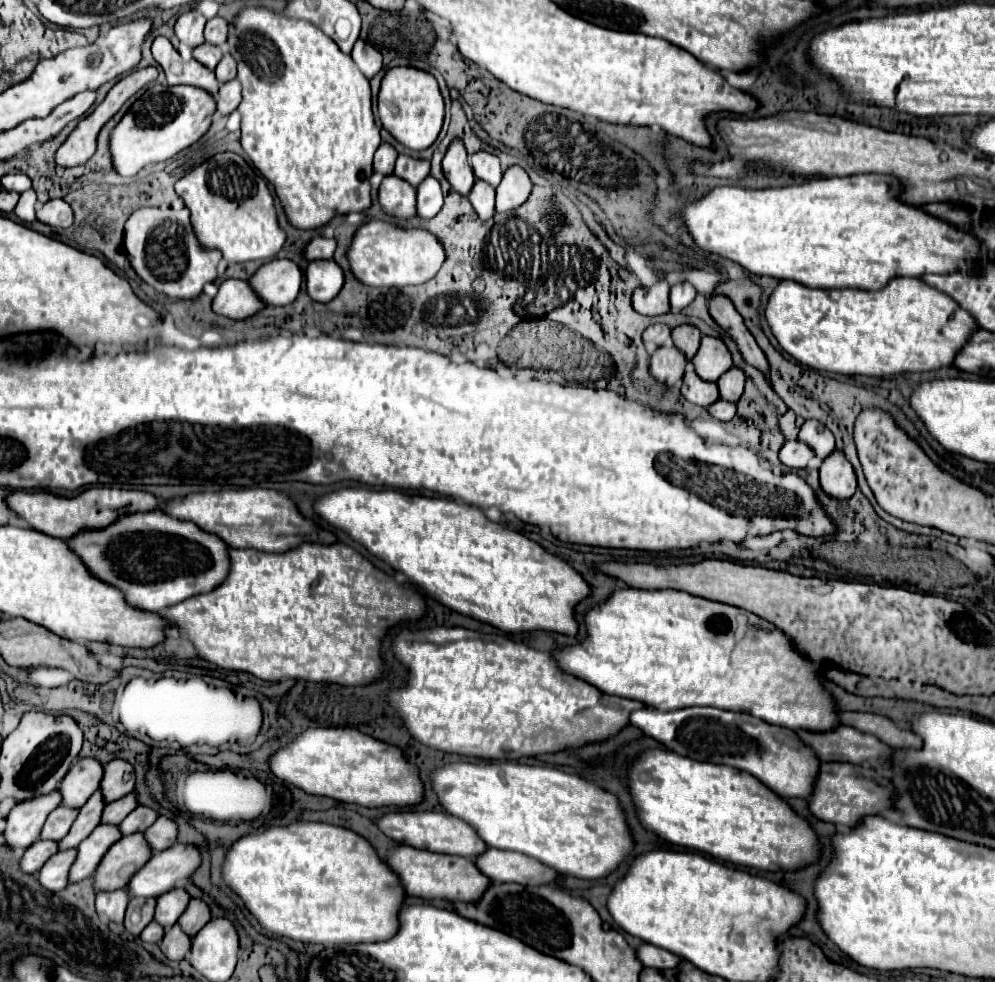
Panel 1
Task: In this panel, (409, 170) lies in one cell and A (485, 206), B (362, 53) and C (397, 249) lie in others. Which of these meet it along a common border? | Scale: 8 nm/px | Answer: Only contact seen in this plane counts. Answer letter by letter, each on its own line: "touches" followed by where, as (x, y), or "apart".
A: apart
B: apart
C: apart

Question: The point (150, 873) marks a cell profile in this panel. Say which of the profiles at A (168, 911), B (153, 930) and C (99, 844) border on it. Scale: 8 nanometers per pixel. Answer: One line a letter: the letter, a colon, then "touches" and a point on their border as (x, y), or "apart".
A: touches (165, 892)
B: apart
C: apart

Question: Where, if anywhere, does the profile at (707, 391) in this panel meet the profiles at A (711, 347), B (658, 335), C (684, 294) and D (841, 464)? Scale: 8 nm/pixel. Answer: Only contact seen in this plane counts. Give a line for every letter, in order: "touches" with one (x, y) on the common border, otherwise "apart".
A: touches (699, 375)
B: apart
C: apart
D: apart

